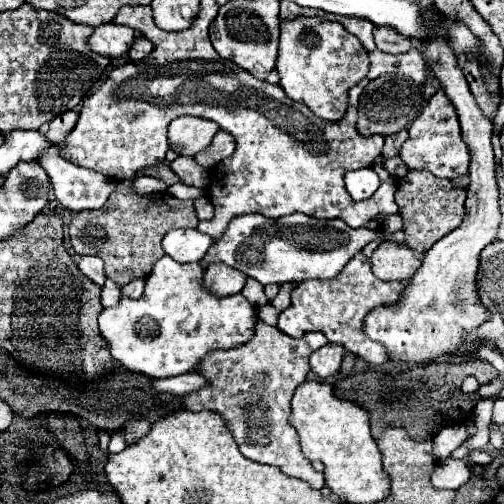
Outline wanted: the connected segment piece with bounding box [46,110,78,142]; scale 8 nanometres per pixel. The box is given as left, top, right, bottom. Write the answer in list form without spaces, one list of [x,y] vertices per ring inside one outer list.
[[[70,110],[70,112],[66,112],[66,114],[58,116],[58,118],[54,118],[50,122],[50,130],[48,130],[46,136],[52,138],[54,142],[62,142],[64,140],[64,134],[74,128],[76,118],[78,118],[78,112],[74,112],[74,110]]]

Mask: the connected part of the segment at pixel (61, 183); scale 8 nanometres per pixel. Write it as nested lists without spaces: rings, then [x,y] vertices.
[[[50,148],[50,152],[46,152],[42,158],[40,158],[40,166],[46,170],[46,174],[50,176],[50,182],[52,182],[52,188],[54,188],[54,194],[56,194],[56,200],[68,208],[70,212],[80,212],[80,210],[94,210],[94,208],[102,208],[108,200],[108,196],[114,192],[116,188],[116,182],[102,176],[100,172],[94,172],[94,170],[86,170],[86,168],[80,168],[64,158],[58,156],[58,152],[54,148]]]

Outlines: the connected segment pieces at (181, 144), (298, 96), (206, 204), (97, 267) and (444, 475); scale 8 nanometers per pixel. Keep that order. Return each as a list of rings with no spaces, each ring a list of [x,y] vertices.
[[[176,118],[168,128],[168,142],[176,154],[196,156],[212,144],[220,128],[204,118]]]
[[[298,16],[280,24],[280,50],[276,60],[280,86],[294,102],[308,106],[324,120],[334,122],[344,116],[348,90],[366,78],[368,64],[366,50],[340,22],[328,22],[320,16]]]
[[[200,196],[200,198],[194,200],[194,208],[196,208],[196,214],[198,214],[200,220],[210,220],[210,218],[214,216],[214,214],[212,214],[212,204],[210,204],[210,200],[204,198],[204,196]]]
[[[82,256],[80,262],[78,262],[78,268],[94,284],[98,284],[98,286],[104,284],[104,280],[106,280],[106,276],[104,276],[104,262],[98,256]]]
[[[447,458],[438,462],[432,474],[432,484],[438,489],[457,490],[471,476],[471,471],[465,459]]]

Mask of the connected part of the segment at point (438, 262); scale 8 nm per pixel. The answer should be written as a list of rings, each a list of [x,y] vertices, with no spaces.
[[[430,40],[426,48],[420,46],[420,52],[432,62],[432,72],[440,82],[440,88],[452,100],[452,106],[458,112],[458,120],[462,126],[464,142],[470,148],[470,184],[466,188],[466,216],[462,224],[438,240],[422,260],[422,266],[414,272],[414,276],[404,284],[402,296],[396,304],[378,306],[366,314],[364,334],[370,340],[380,342],[386,348],[388,362],[394,364],[428,364],[438,362],[440,358],[454,356],[460,346],[466,342],[468,334],[480,328],[488,318],[484,304],[480,304],[478,296],[478,256],[482,248],[496,240],[496,230],[500,224],[498,210],[498,186],[494,178],[494,154],[492,154],[492,120],[482,114],[478,108],[468,82],[458,68],[454,52],[442,44],[442,40]]]

